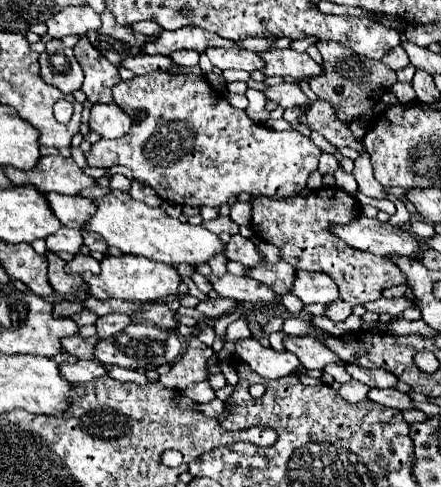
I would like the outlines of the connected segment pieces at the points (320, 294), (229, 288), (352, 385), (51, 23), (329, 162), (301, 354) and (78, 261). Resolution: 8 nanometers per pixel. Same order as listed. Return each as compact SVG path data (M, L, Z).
M296 271L290 293L296 295L302 303L330 303L338 299L338 285L326 277L326 273Z
M224 273L222 277L216 275L208 275L206 277L212 285L212 289L220 295L220 297L228 297L234 301L250 301L250 303L272 303L274 301L274 293L270 293L270 289L266 289L266 285L258 285L258 281L250 279L250 277L236 277L232 273Z
M352 379L348 383L344 383L340 387L340 395L346 399L346 401L362 401L362 399L368 399L368 389L364 383Z
M88 5L66 7L46 21L46 33L54 39L62 39L66 35L84 35L88 31L96 31L98 27L100 15Z
M322 153L320 155L320 163L318 163L318 171L320 173L334 173L338 167L334 155L328 155L328 153Z
M286 337L284 347L294 353L306 369L322 369L326 363L340 363L340 359L334 357L326 345L314 341L312 337Z
M74 255L74 259L68 261L64 269L68 273L84 273L84 271L98 273L100 271L100 263L96 259L92 259L90 255Z

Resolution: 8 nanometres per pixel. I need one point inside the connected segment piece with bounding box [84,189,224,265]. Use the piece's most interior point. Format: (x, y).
(135, 228)

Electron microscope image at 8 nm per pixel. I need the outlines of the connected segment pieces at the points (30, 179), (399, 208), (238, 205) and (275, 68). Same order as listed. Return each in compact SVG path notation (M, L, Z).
M40 157L36 167L30 171L18 171L14 167L4 167L6 177L16 185L32 185L42 193L56 191L66 195L76 195L78 191L92 187L94 179L84 175L72 157Z
M387 196L396 206L396 213L390 216L389 223L396 227L404 227L411 222L411 214L406 209L405 205L399 200L395 200L393 196Z
M252 199L250 201L236 201L230 207L230 219L238 225L250 225L252 217Z
M268 49L258 53L264 61L264 67L260 69L262 75L290 75L294 79L302 77L314 77L322 73L322 67L314 63L308 53L298 53L294 49Z

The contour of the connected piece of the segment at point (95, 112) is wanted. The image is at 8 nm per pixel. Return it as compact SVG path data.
M96 103L90 109L90 129L96 131L104 139L116 139L130 131L130 117L122 113L114 103Z

